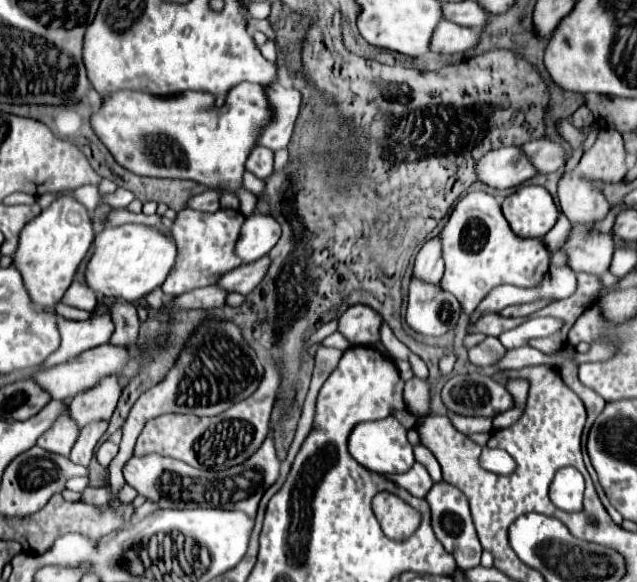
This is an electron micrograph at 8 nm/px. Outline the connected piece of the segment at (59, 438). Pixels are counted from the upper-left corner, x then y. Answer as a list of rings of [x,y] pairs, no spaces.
[[[68,407],[64,411],[66,413],[60,415],[60,419],[56,419],[56,423],[52,423],[52,427],[38,439],[38,445],[42,449],[60,455],[70,453],[80,433],[80,427],[76,427],[76,423],[72,423],[72,417],[68,417]]]

